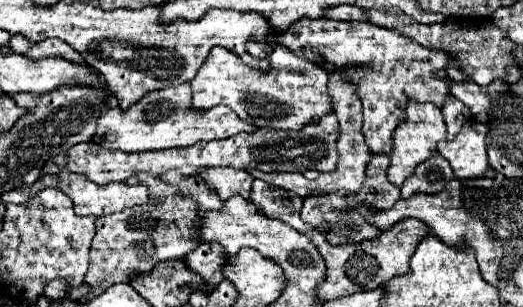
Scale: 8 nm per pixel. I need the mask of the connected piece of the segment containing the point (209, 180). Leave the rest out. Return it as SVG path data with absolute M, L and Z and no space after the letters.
M218 168L218 170L200 170L198 180L208 184L222 200L236 196L236 194L248 200L250 186L252 186L254 178L246 170Z

